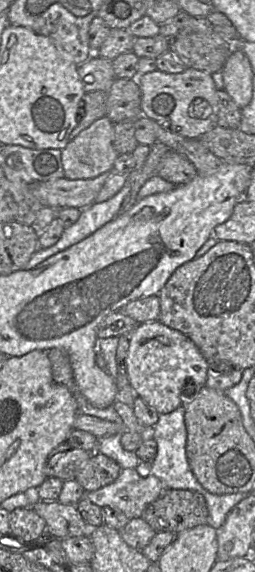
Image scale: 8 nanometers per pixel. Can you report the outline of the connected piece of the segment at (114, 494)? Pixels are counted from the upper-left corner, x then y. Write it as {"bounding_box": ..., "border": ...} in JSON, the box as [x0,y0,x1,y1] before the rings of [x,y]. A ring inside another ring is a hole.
{"bounding_box":[86,465,166,519],"border":[[[146,465],[122,469],[111,484],[95,491],[86,492],[87,498],[99,507],[122,511],[129,519],[140,518],[146,507],[158,498],[166,488],[157,477],[144,473]]]}

